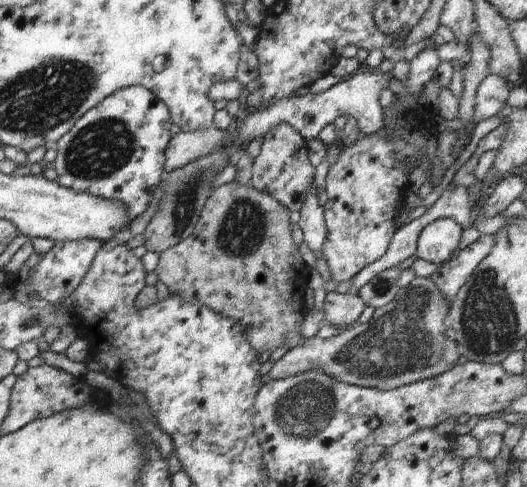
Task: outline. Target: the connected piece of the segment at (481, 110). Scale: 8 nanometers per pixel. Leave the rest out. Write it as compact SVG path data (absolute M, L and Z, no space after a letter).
M488 74L478 86L474 108L475 120L501 117L501 109L508 99L507 82L497 75Z

